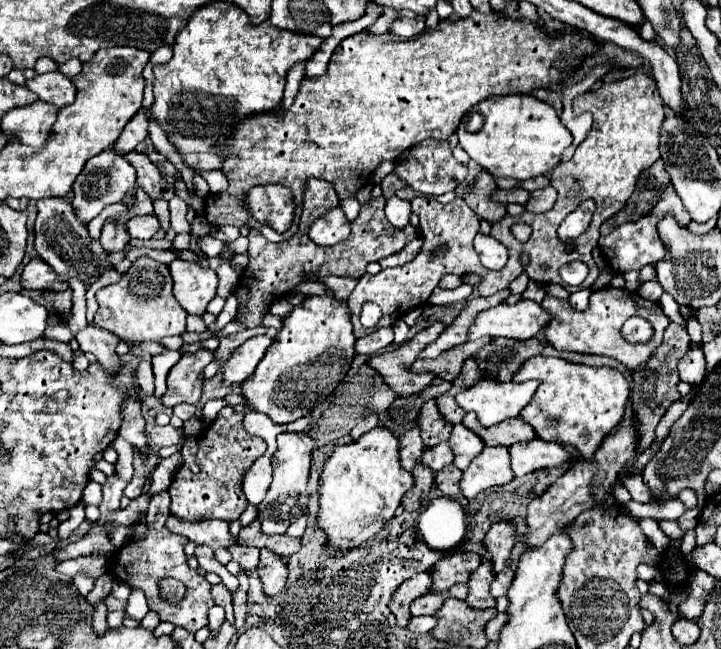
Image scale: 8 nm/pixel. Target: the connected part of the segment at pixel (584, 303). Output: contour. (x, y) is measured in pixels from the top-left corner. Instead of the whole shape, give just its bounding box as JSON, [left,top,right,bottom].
[570,290,590,310]

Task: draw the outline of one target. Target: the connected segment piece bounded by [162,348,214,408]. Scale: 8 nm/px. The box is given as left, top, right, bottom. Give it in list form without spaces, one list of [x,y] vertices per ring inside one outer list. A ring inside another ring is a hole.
[[[204,348],[198,352],[184,352],[168,372],[168,390],[162,396],[162,404],[166,408],[174,408],[176,404],[196,404],[204,384],[202,372],[212,358],[214,354]]]

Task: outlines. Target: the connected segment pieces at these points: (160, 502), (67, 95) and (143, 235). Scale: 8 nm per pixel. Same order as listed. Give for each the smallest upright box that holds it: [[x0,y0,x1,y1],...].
[[146,490,170,530],[26,72,76,108],[126,216,158,240]]

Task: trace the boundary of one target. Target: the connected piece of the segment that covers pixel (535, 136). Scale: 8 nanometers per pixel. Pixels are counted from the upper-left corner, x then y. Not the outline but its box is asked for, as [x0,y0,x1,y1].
[456,94,572,180]

